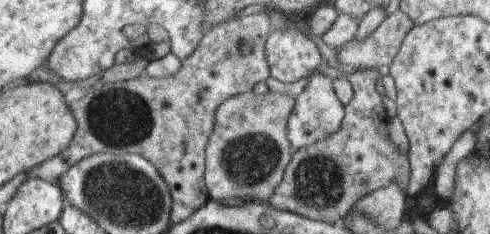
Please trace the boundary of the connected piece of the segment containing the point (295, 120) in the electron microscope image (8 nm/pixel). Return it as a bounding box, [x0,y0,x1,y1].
[289,74,345,152]

